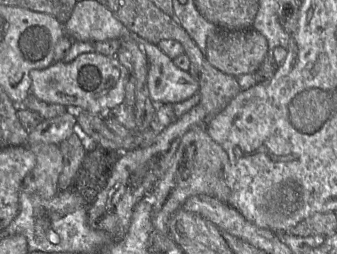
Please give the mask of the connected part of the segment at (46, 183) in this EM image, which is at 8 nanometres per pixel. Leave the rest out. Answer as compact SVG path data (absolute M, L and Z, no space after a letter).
M37 143L28 147L35 154L36 164L23 179L22 190L50 199L59 192L58 178L63 169L60 147L51 143Z

